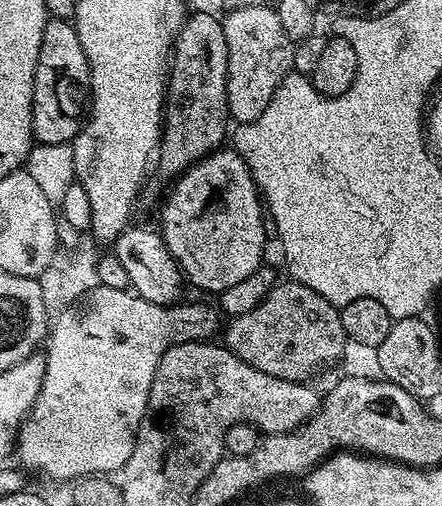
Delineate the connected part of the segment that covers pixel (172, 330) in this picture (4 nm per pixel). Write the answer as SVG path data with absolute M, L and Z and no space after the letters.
M99 285L87 291L67 308L63 316L51 322L43 346L43 388L39 388L39 396L35 396L35 404L17 432L16 461L26 471L38 470L43 477L66 484L86 478L88 474L109 476L120 471L133 454L137 429L145 415L149 389L163 352L175 344L212 339L217 325L218 330L222 325L221 321L218 307L208 306L205 302L185 300L180 304L160 306L143 300L129 288L120 290Z

